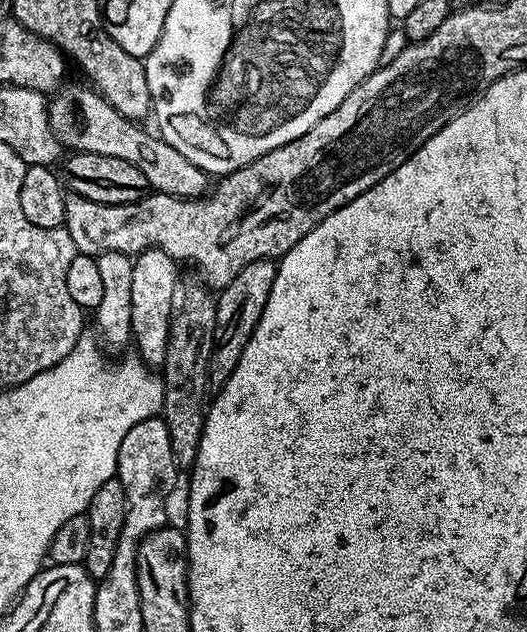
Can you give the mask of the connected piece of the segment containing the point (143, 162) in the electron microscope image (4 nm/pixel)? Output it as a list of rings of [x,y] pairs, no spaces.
[[[63,86],[49,100],[50,124],[61,139],[63,148],[71,152],[87,151],[104,153],[104,157],[120,157],[120,161],[136,165],[136,169],[148,177],[151,192],[159,195],[201,199],[211,190],[212,179],[204,169],[192,165],[184,153],[172,149],[172,145],[168,145],[168,141],[164,141],[161,135],[153,130],[145,131],[135,120],[116,113],[116,109],[108,105],[103,95],[86,87]]]

